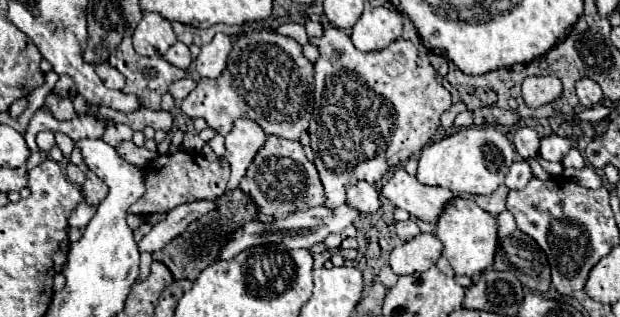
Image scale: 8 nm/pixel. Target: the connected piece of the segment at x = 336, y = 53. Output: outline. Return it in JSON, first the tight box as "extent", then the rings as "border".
{"extent":[309,24,451,208],"border":[[[325,24],[323,36],[309,38],[309,44],[313,44],[321,54],[313,64],[315,108],[309,126],[311,148],[315,152],[315,168],[319,170],[319,178],[327,192],[325,204],[337,208],[337,204],[345,204],[347,200],[345,184],[353,184],[353,180],[379,182],[389,170],[419,152],[439,128],[439,116],[451,106],[451,94],[437,80],[427,54],[409,40],[399,38],[383,50],[359,52],[343,30]]]}

